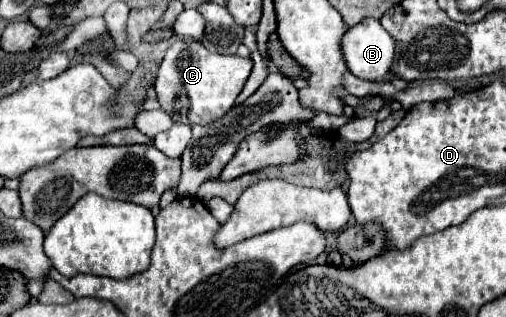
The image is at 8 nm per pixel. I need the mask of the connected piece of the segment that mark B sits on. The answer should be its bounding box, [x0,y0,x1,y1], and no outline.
[343,19,395,81]

